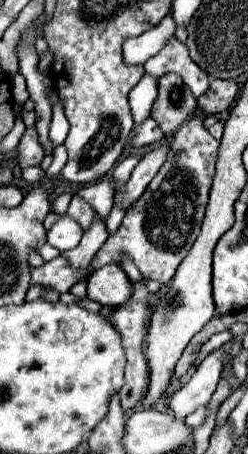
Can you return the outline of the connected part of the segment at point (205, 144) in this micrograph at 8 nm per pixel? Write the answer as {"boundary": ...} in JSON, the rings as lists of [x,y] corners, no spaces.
{"boundary":[[[193,116],[175,132],[171,150],[173,152],[169,154],[167,162],[155,174],[143,196],[127,210],[117,234],[107,238],[87,270],[73,270],[67,260],[59,256],[51,262],[45,262],[43,266],[31,268],[31,284],[47,286],[59,294],[65,294],[79,278],[85,278],[105,264],[117,264],[119,252],[127,252],[145,278],[159,280],[163,284],[169,282],[199,236],[215,176],[219,142],[203,128],[203,116]]]}

